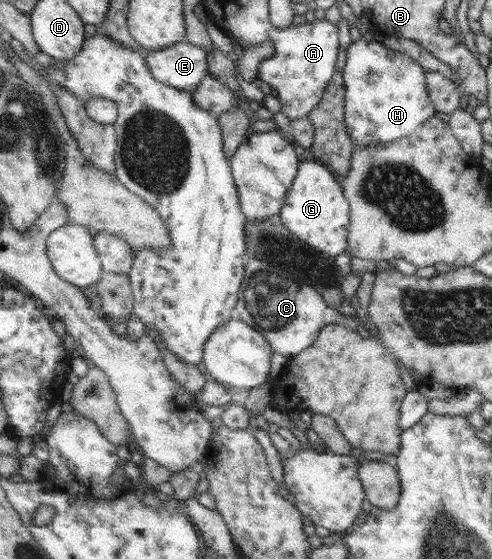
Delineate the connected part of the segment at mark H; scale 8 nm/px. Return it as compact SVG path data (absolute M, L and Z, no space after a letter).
M363 36L350 42L345 57L342 73L346 109L343 120L354 149L406 137L435 115L422 79L424 71L406 54Z

